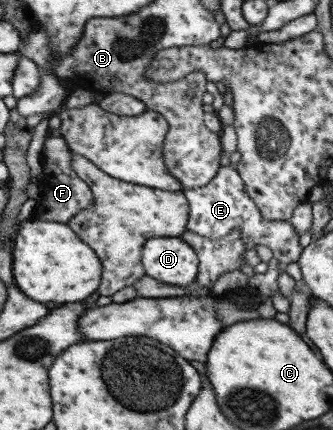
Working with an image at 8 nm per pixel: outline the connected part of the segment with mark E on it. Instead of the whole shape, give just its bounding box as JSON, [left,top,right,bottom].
[182,165,303,266]

